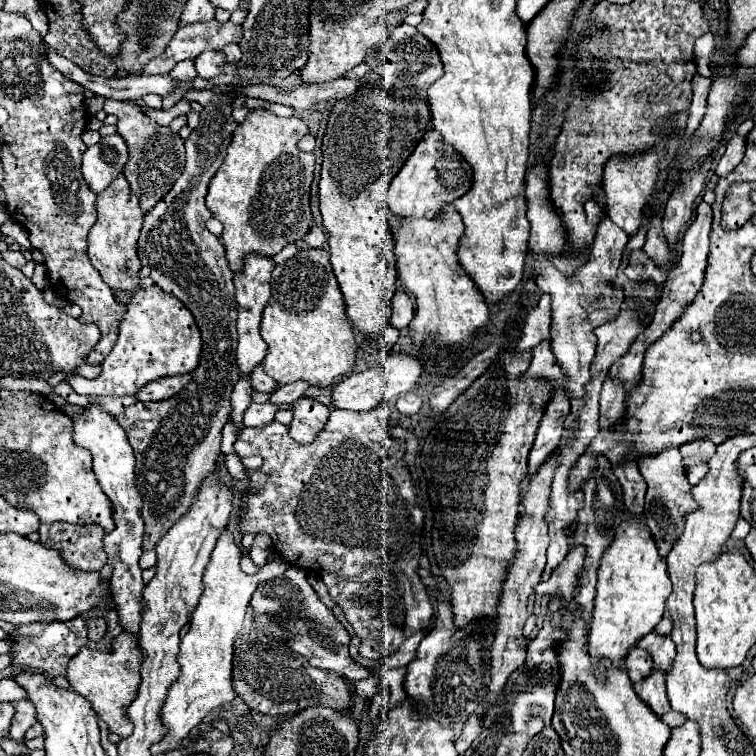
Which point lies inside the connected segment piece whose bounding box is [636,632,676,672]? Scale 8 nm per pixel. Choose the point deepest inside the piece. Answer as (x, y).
(662, 649)

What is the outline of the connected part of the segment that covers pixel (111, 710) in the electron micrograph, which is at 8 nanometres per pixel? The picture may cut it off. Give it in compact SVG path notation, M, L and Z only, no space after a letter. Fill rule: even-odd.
M122 632L112 640L110 650L100 652L100 650L82 648L68 662L68 668L66 668L66 680L70 684L70 690L84 696L92 704L92 710L96 712L96 716L106 722L108 732L114 732L120 738L128 738L132 734L132 722L128 720L128 706L138 694L142 660L144 658L136 638Z

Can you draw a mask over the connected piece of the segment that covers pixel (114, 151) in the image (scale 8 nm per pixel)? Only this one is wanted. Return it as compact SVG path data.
M118 132L102 136L98 144L88 146L82 156L82 174L88 186L102 192L124 168L128 160L126 142Z

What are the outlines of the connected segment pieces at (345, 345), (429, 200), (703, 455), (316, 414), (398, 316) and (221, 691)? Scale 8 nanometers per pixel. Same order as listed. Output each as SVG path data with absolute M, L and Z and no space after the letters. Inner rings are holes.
M300 248L290 260L278 264L272 272L272 298L262 312L260 332L268 344L264 358L264 372L280 384L308 380L312 386L332 386L342 376L352 374L356 360L356 338L344 314L344 300L336 276L330 266L330 252L324 248Z
M428 130L414 152L408 156L400 172L390 182L386 190L386 200L394 214L432 218L440 212L444 204L460 198L470 188L470 184L472 170L468 168L464 158L450 148L444 148L444 142L440 140L440 136L436 136L436 130Z
M694 440L690 444L680 446L680 452L682 452L682 464L684 468L688 468L710 460L716 452L716 444L712 440Z
M306 396L298 398L290 410L294 414L294 418L290 422L290 434L300 444L312 442L316 432L320 432L320 428L324 428L328 414L330 414L328 406L320 404L314 398L306 398Z
M398 290L392 298L392 314L390 314L390 324L398 330L406 328L410 324L410 320L414 318L416 310L414 310L414 300L404 292L404 290Z
M226 528L220 534L212 558L206 566L206 590L190 616L190 630L180 644L180 676L170 686L166 704L162 706L162 720L168 726L168 736L152 746L152 754L172 750L190 732L190 728L206 718L210 710L228 704L236 696L236 692L232 690L232 644L244 624L250 602L248 594L252 592L248 576L240 570L240 558L242 554L234 540L234 534Z

